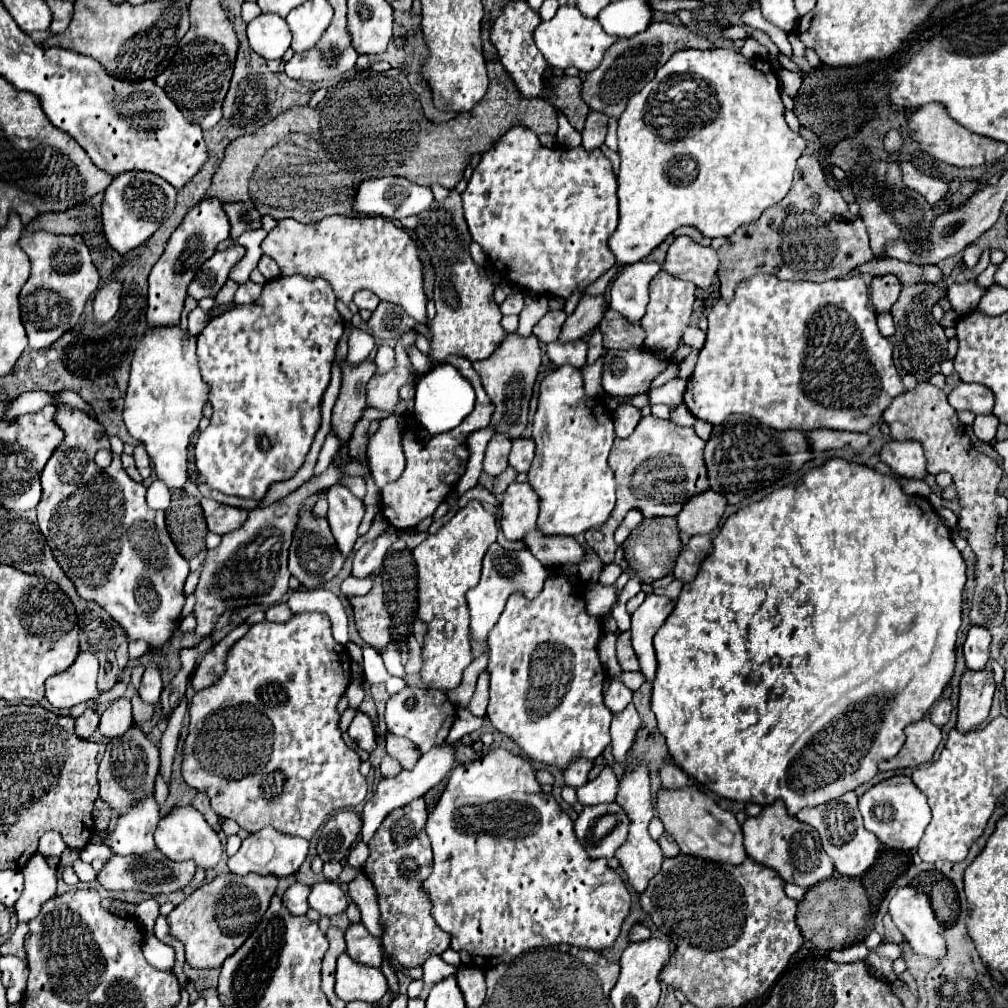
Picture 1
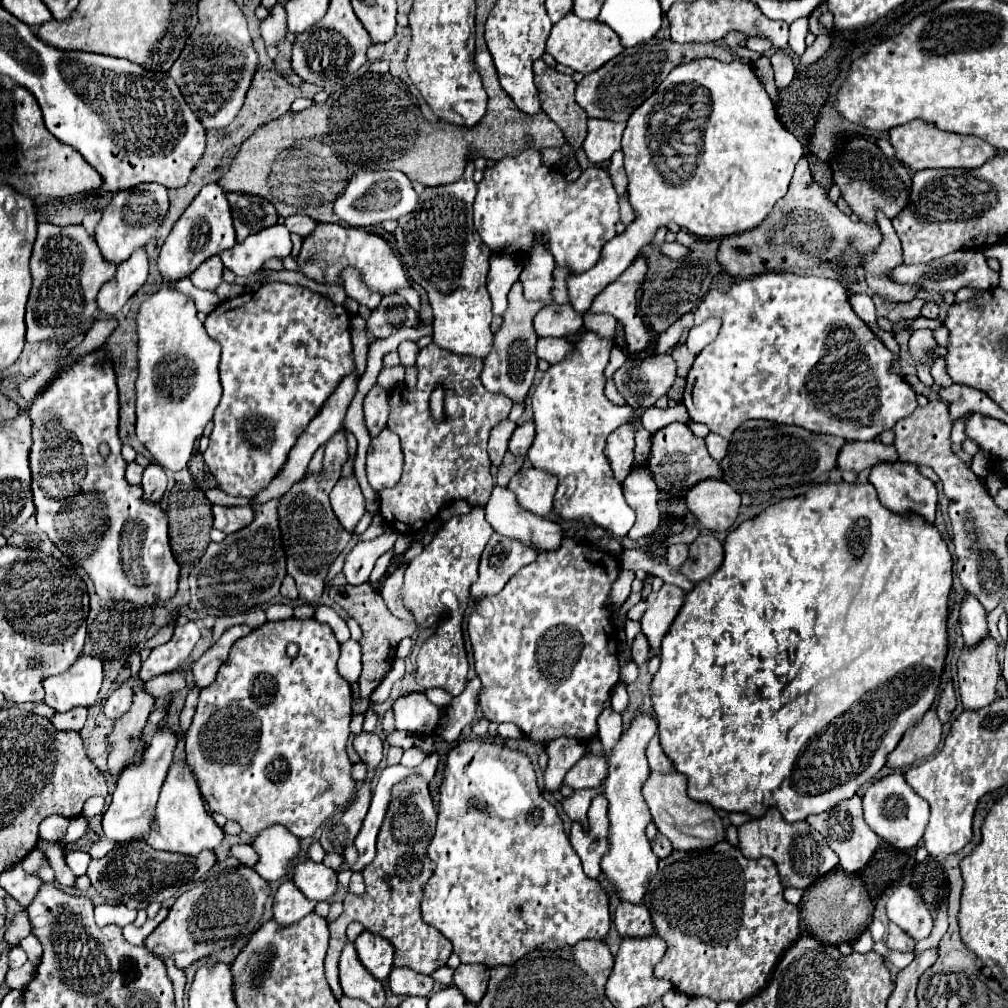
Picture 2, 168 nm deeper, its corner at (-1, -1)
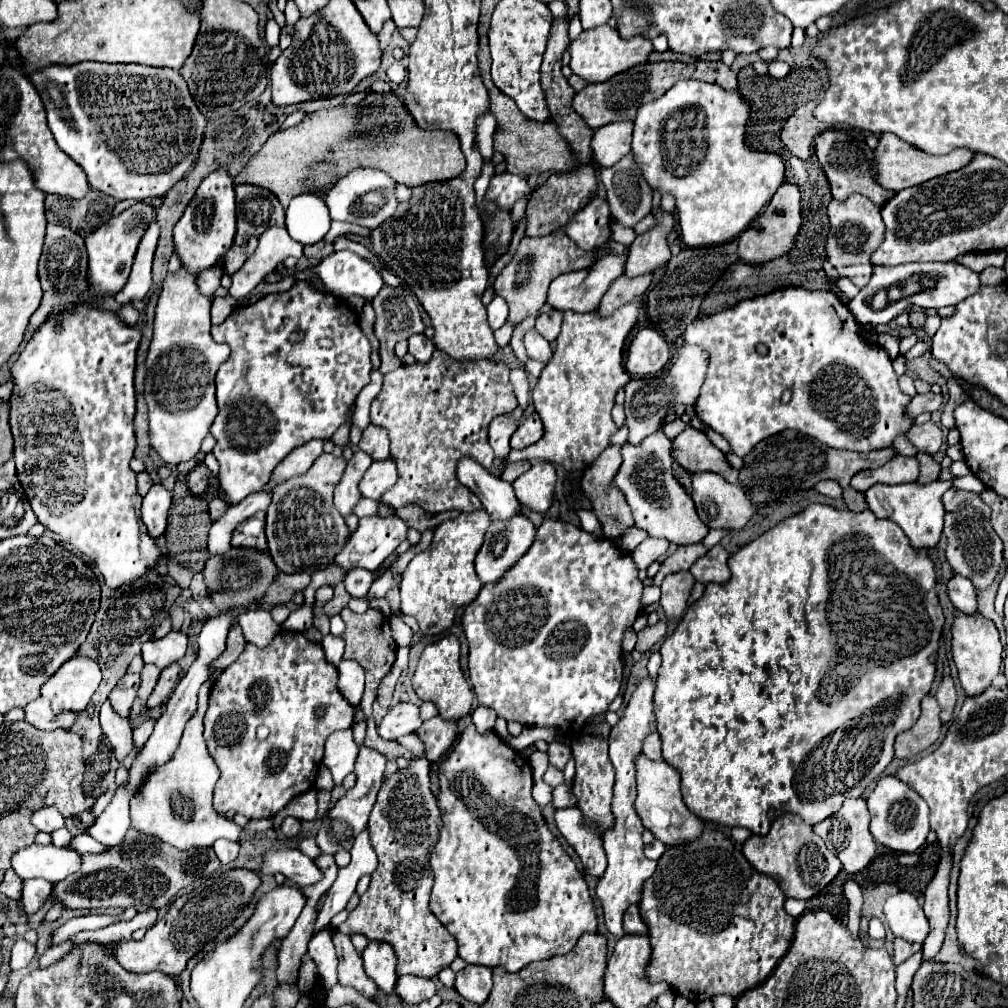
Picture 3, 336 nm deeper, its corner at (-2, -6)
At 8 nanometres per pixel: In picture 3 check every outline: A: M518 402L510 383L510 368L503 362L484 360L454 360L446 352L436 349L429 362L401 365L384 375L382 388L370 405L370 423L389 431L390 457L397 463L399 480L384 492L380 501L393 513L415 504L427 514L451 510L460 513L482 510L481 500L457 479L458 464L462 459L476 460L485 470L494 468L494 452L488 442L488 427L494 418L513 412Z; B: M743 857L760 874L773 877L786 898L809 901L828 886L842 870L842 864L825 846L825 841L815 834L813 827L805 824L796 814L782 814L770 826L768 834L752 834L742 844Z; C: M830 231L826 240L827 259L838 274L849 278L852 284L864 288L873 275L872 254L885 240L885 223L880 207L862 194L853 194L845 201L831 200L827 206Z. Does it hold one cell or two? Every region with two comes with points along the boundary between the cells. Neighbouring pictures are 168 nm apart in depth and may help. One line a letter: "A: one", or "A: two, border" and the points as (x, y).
A: one
B: one
C: one

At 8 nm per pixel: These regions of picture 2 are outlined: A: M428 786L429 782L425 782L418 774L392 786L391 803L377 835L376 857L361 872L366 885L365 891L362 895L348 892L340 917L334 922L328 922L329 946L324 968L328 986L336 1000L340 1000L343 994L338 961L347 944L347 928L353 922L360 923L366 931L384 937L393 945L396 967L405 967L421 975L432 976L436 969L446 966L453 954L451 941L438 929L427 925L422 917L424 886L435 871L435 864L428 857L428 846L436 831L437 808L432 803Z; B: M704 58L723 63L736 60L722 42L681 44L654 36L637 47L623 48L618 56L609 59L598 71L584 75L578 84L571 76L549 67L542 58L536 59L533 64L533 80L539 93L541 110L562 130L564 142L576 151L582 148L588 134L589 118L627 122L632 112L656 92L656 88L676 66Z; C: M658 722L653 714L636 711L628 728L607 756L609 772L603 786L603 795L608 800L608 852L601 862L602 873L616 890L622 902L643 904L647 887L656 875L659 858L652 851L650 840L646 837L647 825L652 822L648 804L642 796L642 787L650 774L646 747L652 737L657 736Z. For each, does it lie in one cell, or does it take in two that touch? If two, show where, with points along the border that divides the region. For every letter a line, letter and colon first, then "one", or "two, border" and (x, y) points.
A: one
B: two, border (577, 84), (574, 90), (575, 102), (589, 117)
C: one

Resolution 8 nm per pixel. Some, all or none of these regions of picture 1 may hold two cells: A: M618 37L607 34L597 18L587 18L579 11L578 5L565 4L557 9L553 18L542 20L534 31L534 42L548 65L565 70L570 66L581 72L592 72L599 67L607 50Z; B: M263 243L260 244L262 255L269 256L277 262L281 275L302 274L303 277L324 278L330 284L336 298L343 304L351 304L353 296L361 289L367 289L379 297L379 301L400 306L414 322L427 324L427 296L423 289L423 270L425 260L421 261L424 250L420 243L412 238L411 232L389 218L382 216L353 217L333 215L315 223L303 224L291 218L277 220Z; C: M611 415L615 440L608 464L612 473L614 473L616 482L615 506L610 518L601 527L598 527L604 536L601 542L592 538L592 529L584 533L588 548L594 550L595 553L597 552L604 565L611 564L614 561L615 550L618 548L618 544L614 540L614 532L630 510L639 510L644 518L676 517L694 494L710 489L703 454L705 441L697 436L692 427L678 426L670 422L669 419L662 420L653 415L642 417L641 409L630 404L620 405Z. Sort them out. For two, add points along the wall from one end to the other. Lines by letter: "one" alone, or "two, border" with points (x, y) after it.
A: one
B: one
C: two, border (641, 416), (630, 434), (626, 437), (615, 437)

